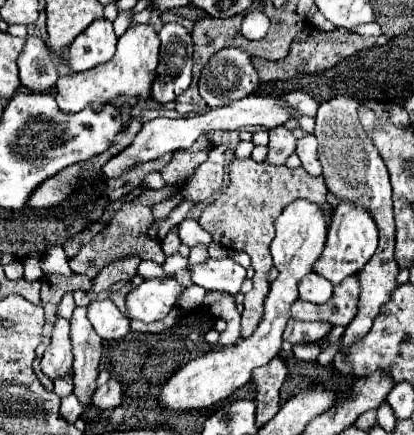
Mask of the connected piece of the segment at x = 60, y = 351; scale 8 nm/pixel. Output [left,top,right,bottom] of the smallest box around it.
[40,318,72,378]

